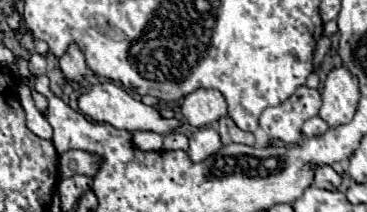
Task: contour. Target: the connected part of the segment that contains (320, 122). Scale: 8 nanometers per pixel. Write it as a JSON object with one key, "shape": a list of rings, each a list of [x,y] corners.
{"shape":[[[316,115],[316,117],[310,117],[310,119],[304,123],[302,131],[304,131],[304,137],[318,137],[318,135],[322,135],[322,133],[328,131],[328,125],[326,125],[324,119],[320,119],[320,117]]]}

